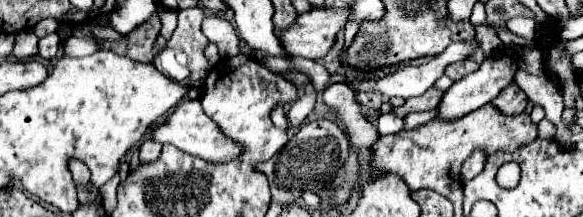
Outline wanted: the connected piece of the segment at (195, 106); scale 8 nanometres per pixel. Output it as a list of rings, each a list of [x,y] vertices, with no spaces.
[[[198,99],[180,103],[176,107],[176,111],[166,119],[164,125],[152,129],[152,139],[160,141],[160,143],[172,143],[178,149],[182,149],[194,157],[202,157],[210,163],[228,163],[230,159],[236,159],[242,155],[242,145],[226,139],[226,135],[222,135],[222,131],[218,131],[218,125],[202,111],[202,105]]]

